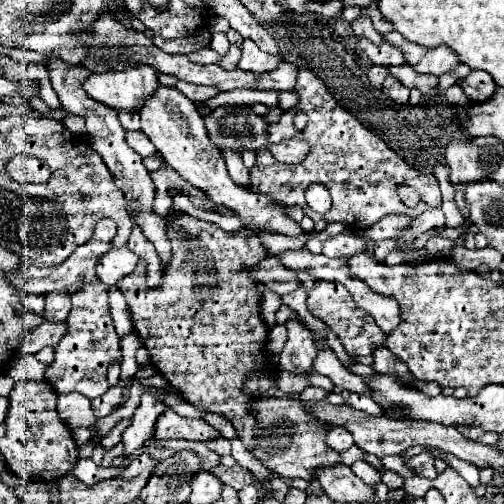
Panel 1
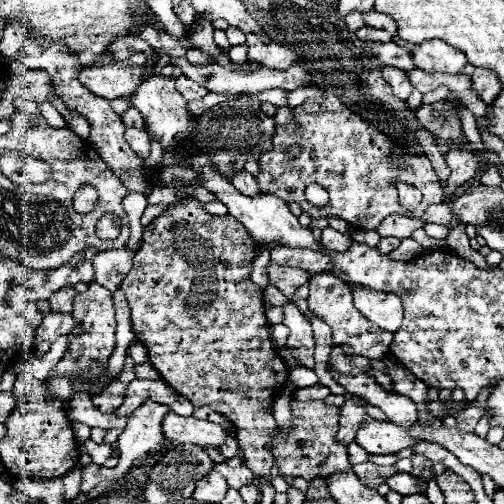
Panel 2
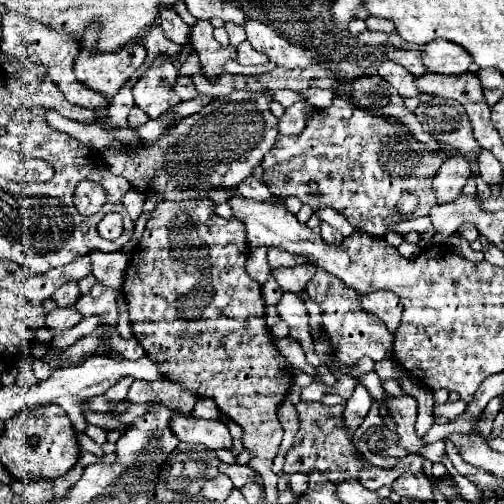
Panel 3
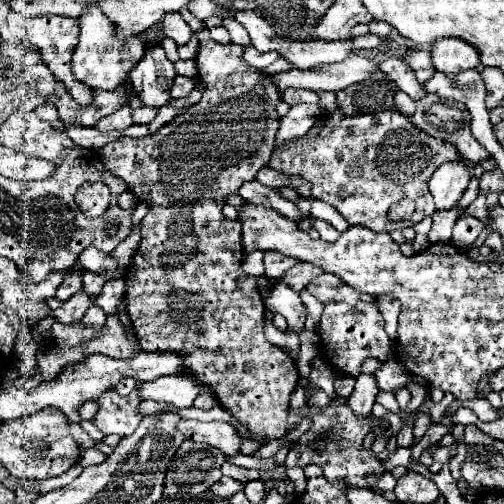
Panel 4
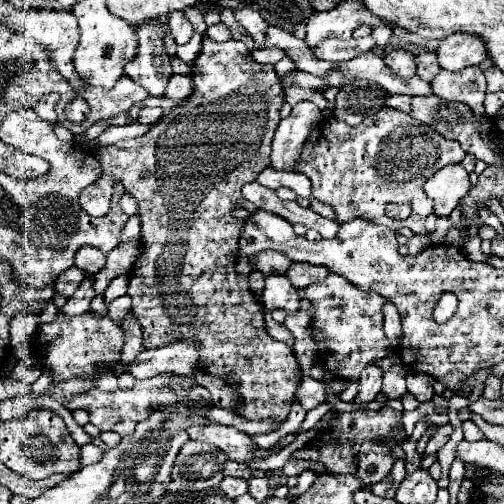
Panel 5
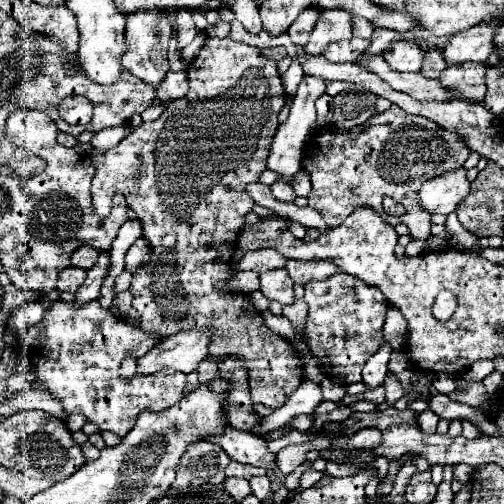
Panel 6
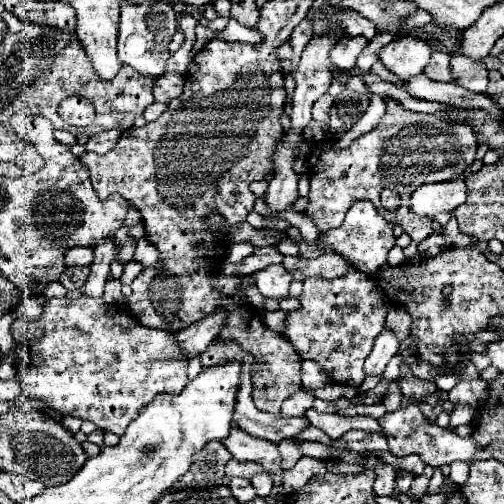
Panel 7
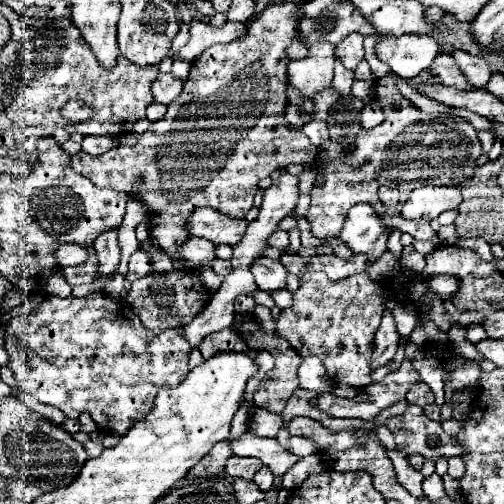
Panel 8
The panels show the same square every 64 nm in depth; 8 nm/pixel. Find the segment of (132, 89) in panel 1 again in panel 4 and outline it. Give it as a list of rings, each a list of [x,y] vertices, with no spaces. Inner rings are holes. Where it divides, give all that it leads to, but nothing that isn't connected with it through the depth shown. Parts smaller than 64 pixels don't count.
[[[90,6],[84,16],[80,16],[80,42],[72,56],[72,72],[76,80],[88,84],[94,90],[116,90],[128,78],[130,68],[134,68],[144,56],[144,40],[140,36],[118,40],[114,24],[102,14],[100,8]]]

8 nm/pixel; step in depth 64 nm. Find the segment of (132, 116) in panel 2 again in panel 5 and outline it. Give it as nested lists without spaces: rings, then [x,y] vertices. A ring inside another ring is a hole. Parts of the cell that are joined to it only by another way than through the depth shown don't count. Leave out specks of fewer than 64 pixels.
[[[142,108],[138,120],[142,124],[154,124],[162,116],[162,108]]]

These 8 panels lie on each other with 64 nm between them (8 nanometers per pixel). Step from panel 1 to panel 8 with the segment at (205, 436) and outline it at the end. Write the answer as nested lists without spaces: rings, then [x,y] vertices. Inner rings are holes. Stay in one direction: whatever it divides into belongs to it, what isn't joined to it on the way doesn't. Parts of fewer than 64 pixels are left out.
[[[252,432],[230,438],[230,448],[236,456],[262,460],[262,464],[268,466],[274,476],[284,476],[284,472],[298,460],[298,456],[286,452],[274,438],[260,438]]]

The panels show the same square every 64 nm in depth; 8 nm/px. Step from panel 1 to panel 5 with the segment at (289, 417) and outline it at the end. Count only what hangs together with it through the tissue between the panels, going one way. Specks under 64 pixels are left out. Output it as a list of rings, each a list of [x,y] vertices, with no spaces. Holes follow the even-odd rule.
[[[384,406],[380,412],[374,410],[358,410],[358,412],[342,412],[330,420],[330,422],[318,422],[318,436],[312,440],[314,448],[310,450],[296,450],[292,458],[296,460],[312,460],[320,462],[328,474],[352,474],[362,482],[362,488],[370,488],[372,484],[384,480],[384,476],[390,472],[392,460],[392,448],[402,446],[404,440],[404,428],[396,428],[396,424],[402,422],[402,414],[392,410],[390,406]],[[378,436],[388,436],[388,442],[378,442]]]

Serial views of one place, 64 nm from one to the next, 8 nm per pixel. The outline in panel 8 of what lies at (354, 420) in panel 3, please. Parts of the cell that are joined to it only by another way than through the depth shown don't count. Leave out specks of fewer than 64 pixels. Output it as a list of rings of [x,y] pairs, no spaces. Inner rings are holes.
[[[390,310],[384,312],[382,316],[382,324],[376,332],[376,338],[374,338],[374,356],[372,356],[372,370],[384,366],[386,362],[390,362],[398,350],[398,342],[400,342],[400,336],[396,334],[396,324],[394,324],[394,318],[390,314]]]

